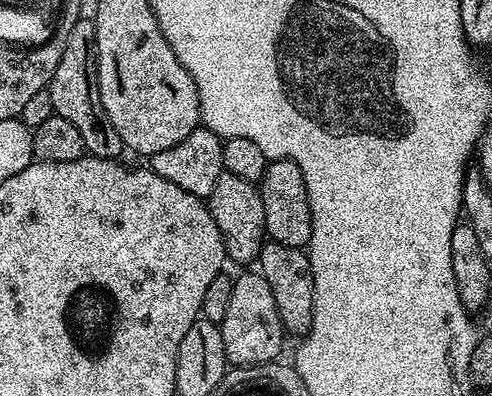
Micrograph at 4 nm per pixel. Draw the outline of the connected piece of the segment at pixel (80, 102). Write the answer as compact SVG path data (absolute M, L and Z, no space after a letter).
M88 17L78 18L77 23L67 30L67 48L63 48L63 56L59 56L59 68L55 68L47 89L54 114L63 116L63 120L79 131L86 151L92 157L120 159L126 153L123 140L119 140L119 132L115 132L115 128L111 128L111 120L107 120L107 112L99 96L95 28Z

